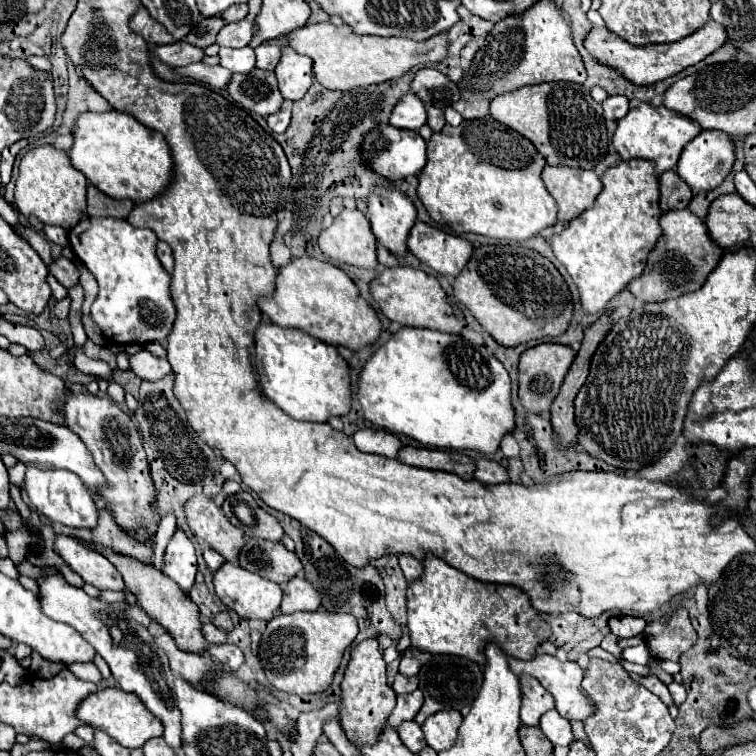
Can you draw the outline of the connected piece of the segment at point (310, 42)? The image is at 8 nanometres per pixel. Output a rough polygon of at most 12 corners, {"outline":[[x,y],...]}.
{"outline":[[331,22],[285,38],[341,92],[399,78],[447,56],[447,34],[425,42],[357,36]]}

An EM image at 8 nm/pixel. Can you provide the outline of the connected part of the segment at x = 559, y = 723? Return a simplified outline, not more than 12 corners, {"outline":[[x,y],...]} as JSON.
{"outline":[[557,710],[541,716],[541,730],[557,746],[573,740],[571,722]]}

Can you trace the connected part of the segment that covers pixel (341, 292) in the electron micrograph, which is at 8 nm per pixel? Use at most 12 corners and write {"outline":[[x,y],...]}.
{"outline":[[293,258],[259,308],[275,324],[361,350],[381,320],[331,262]]}

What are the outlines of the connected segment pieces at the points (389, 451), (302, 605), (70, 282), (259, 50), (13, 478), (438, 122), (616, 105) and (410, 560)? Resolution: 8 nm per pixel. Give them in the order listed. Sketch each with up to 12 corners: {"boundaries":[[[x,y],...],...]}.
{"boundaries":[[[363,428],[353,436],[361,452],[397,458],[393,432]],[[303,574],[283,588],[279,610],[319,610],[321,596]],[[57,258],[49,272],[65,286],[79,284],[79,270],[67,258]],[[275,44],[255,48],[257,68],[275,70],[281,48]],[[22,462],[8,469],[10,483],[22,487],[27,466]],[[427,108],[427,124],[433,132],[445,126],[443,110]],[[609,96],[603,102],[607,120],[621,120],[629,112],[625,96]],[[399,556],[409,584],[423,576],[423,562]]]}

